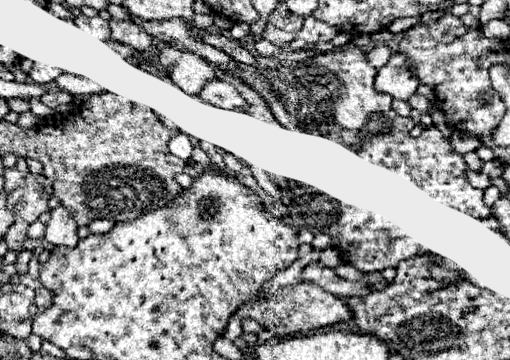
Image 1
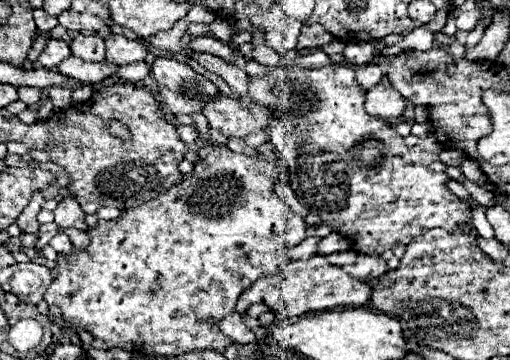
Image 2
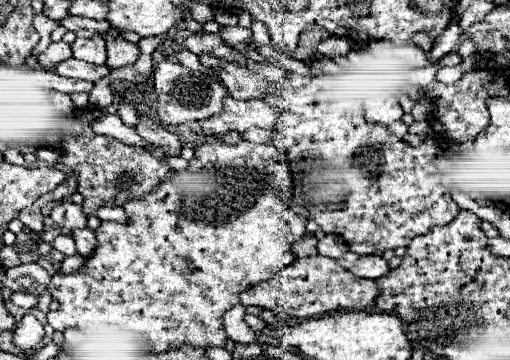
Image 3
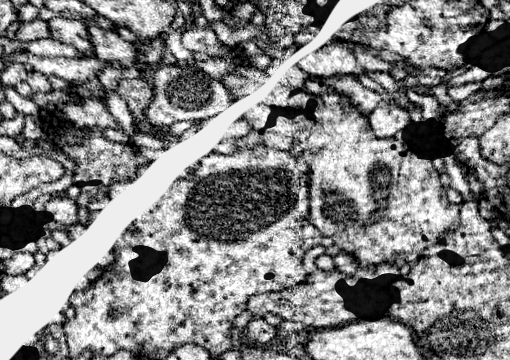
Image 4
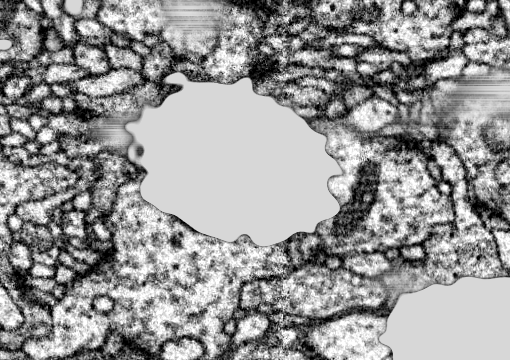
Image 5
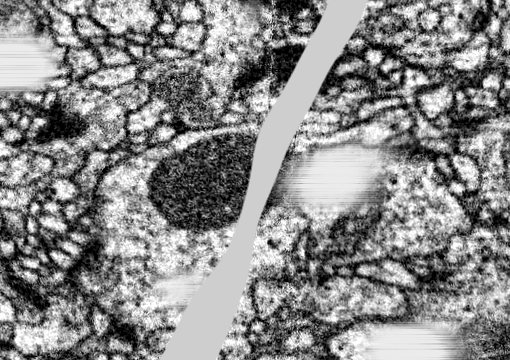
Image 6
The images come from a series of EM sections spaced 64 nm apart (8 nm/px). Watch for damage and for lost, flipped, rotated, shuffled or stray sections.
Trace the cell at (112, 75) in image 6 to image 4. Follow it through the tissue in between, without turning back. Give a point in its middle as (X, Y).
(70, 71)

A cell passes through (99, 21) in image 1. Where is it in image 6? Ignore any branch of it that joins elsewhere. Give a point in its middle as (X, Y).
(89, 119)

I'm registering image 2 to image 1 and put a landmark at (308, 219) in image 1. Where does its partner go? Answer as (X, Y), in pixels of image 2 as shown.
(316, 203)

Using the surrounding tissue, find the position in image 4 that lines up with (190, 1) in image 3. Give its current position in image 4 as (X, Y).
(188, 0)

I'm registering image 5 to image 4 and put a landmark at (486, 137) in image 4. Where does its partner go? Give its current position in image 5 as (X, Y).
(482, 134)

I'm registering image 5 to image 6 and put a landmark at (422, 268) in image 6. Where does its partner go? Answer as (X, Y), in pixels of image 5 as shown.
(405, 260)

